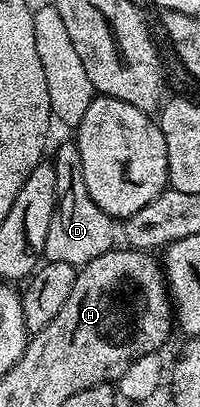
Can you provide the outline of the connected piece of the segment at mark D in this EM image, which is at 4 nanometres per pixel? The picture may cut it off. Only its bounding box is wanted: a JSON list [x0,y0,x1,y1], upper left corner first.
[42,142,116,269]

